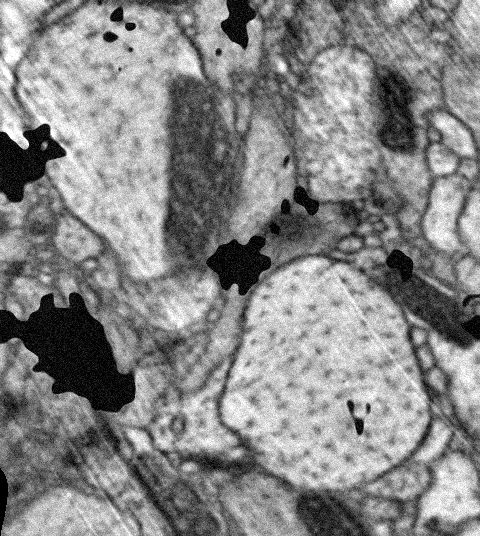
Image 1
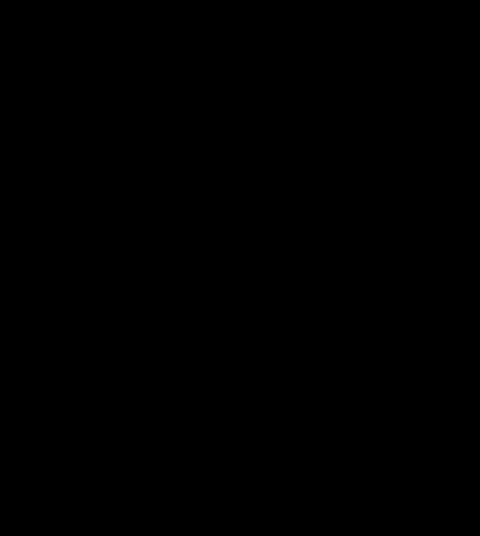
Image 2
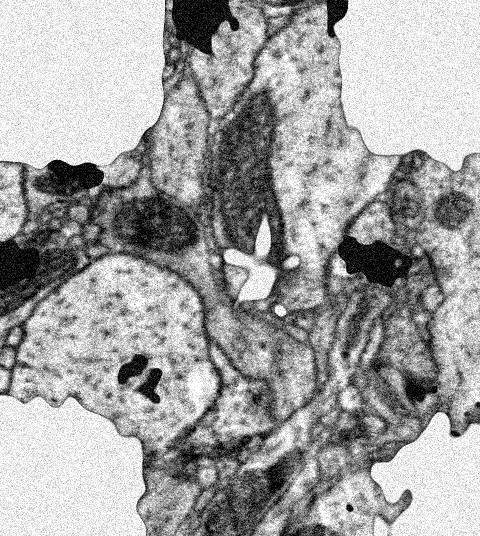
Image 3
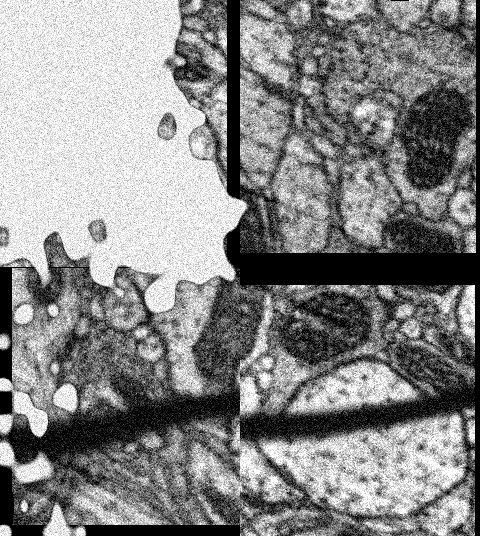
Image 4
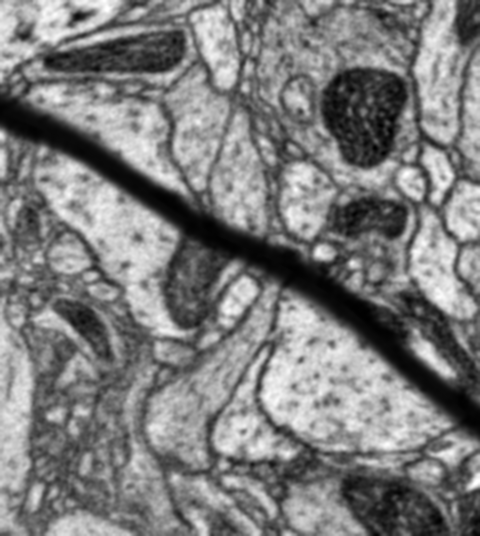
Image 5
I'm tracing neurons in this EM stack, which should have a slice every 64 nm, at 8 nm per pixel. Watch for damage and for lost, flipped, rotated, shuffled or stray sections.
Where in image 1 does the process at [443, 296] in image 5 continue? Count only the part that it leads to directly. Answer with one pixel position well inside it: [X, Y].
[451, 192]

